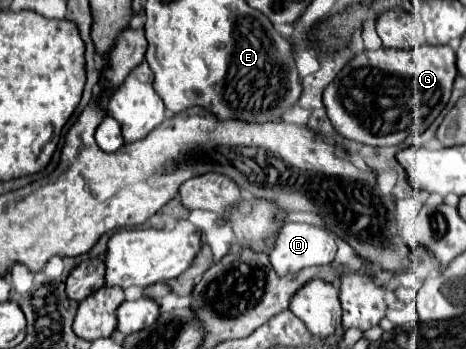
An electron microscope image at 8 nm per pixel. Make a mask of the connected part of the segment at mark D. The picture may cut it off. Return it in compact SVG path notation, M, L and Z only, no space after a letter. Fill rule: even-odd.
M288 222L276 238L270 262L278 276L286 276L308 266L330 264L334 256L336 242L328 232L304 222Z

